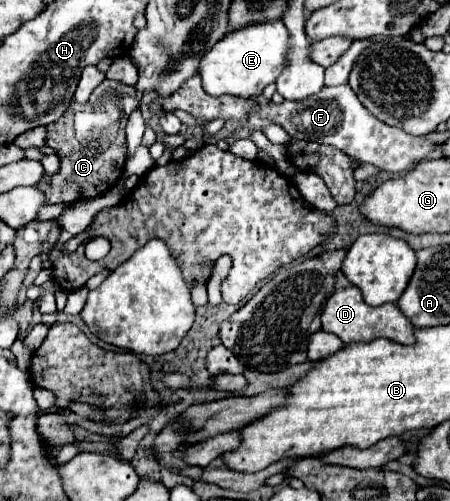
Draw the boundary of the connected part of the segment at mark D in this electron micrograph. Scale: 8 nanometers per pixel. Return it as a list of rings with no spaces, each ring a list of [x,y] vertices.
[[[349,286],[349,288],[343,288],[343,290],[335,290],[323,310],[321,310],[321,322],[323,322],[323,330],[325,332],[331,332],[335,336],[339,336],[345,344],[351,344],[351,342],[371,342],[371,340],[377,340],[377,338],[387,338],[387,340],[393,340],[397,344],[411,344],[415,342],[415,336],[413,336],[413,324],[399,312],[397,304],[383,304],[383,306],[367,306],[359,288],[355,286]]]

